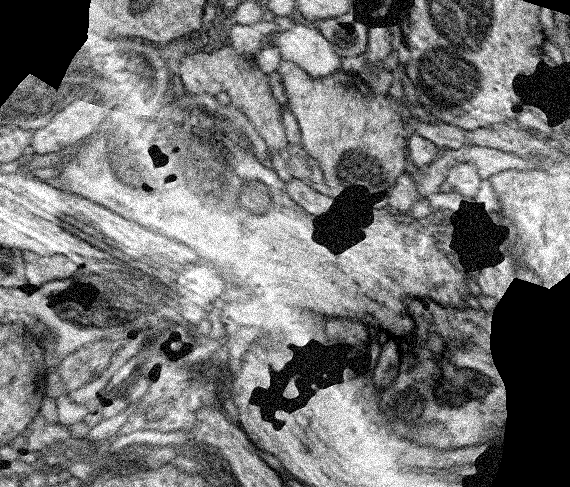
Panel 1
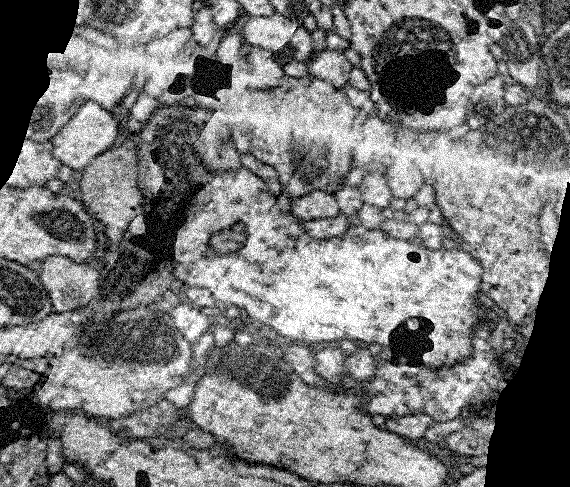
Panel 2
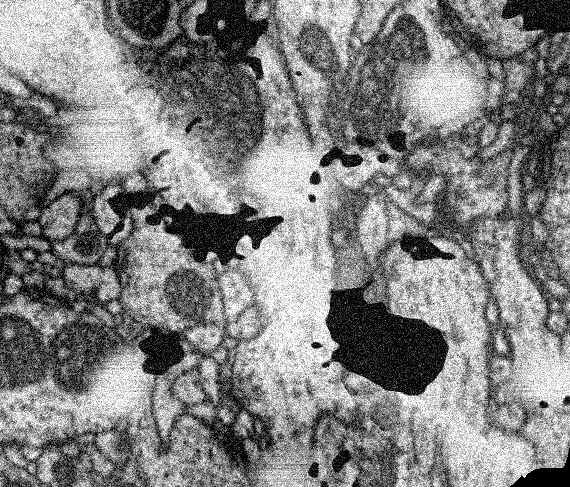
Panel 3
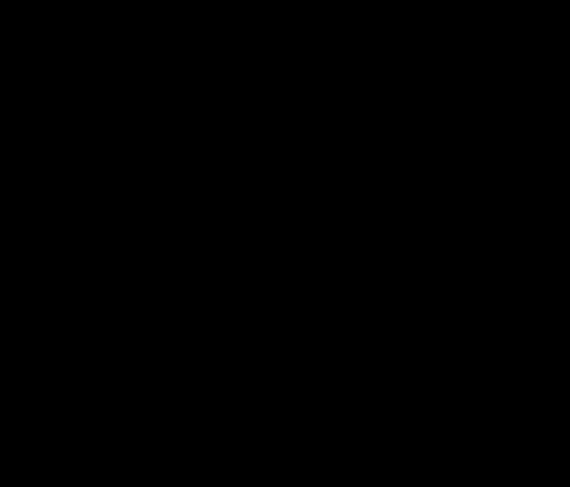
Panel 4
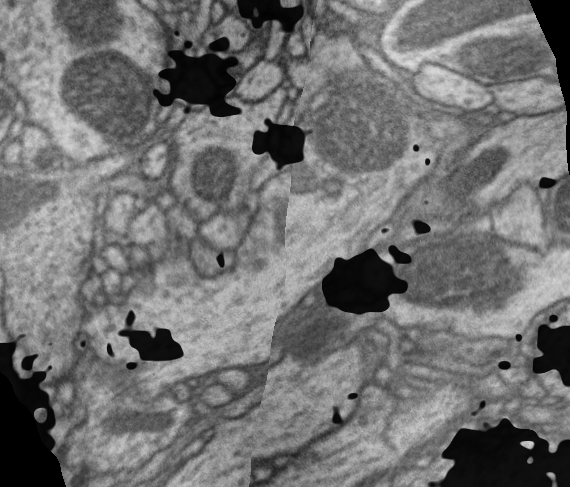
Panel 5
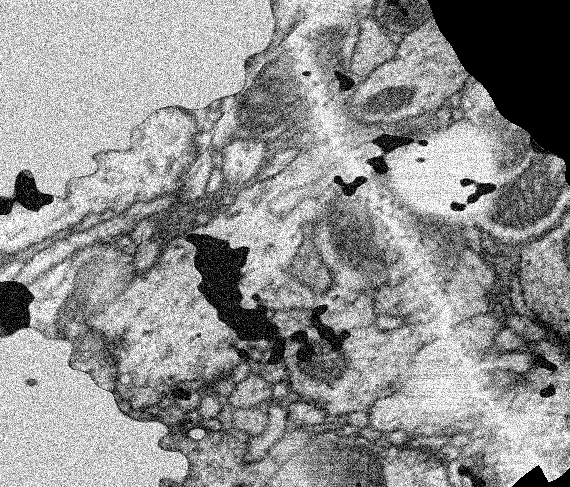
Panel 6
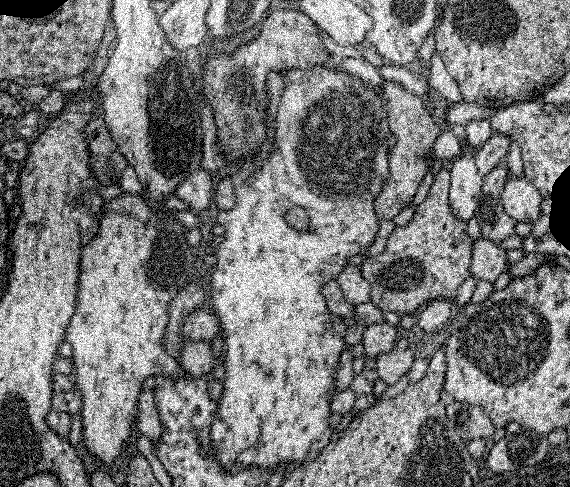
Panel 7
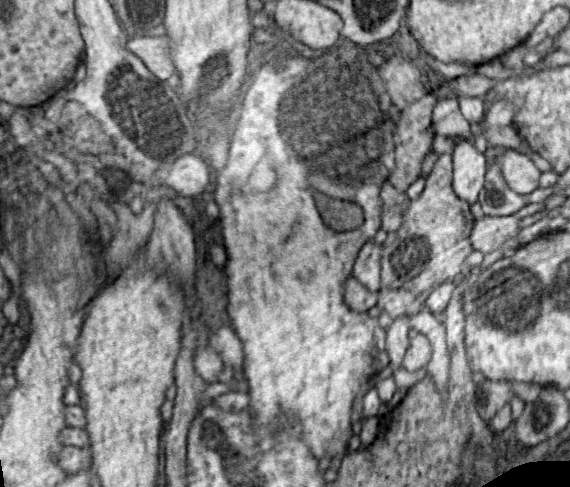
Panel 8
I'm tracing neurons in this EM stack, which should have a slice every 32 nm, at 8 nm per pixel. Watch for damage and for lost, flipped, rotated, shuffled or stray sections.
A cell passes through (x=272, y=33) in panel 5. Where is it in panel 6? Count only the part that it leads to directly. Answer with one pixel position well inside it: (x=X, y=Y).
(x=518, y=362)

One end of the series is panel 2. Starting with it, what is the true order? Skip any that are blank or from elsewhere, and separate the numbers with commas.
2, 7, 5, 6, 8, 3, 1

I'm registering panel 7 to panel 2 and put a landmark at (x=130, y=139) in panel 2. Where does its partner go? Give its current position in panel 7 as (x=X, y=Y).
(x=341, y=63)

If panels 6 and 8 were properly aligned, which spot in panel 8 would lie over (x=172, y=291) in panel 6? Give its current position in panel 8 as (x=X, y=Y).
(x=280, y=347)

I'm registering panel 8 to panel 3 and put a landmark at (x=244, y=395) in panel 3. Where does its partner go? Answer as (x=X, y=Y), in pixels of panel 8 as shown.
(x=369, y=371)

